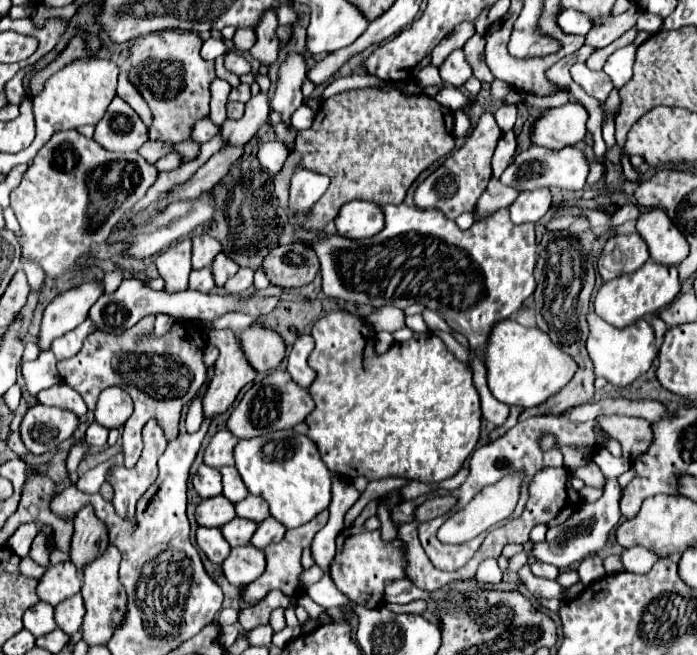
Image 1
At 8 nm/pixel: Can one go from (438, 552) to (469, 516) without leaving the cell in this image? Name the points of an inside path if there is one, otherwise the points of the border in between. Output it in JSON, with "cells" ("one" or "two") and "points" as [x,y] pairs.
{"cells":"two","points":[[447,517],[447,521],[437,532],[438,539],[444,543],[462,544],[471,541],[480,533],[486,533]]}

